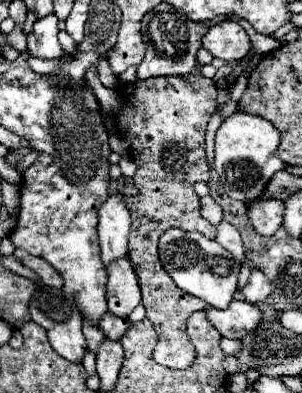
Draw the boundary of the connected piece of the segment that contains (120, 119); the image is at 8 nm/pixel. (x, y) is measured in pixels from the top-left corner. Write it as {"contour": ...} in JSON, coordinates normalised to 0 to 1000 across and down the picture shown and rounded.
{"contour":[[[656,163],[623,193],[530,193],[450,204],[444,234],[411,249],[411,275],[377,300],[377,316],[430,366],[430,397],[457,433],[444,468],[464,494],[417,504],[437,545],[437,590],[424,611],[424,651],[457,697],[483,804],[523,845],[510,916],[550,936],[623,936],[642,921],[642,880],[616,855],[616,814],[636,794],[682,784],[682,768],[609,748],[576,712],[536,692],[523,662],[523,606],[556,580],[649,585],[689,606],[715,606],[715,580],[662,550],[662,504],[629,468],[695,458],[695,427],[675,387],[675,341],[695,295],[715,280],[722,224],[709,204],[669,193]]]}

